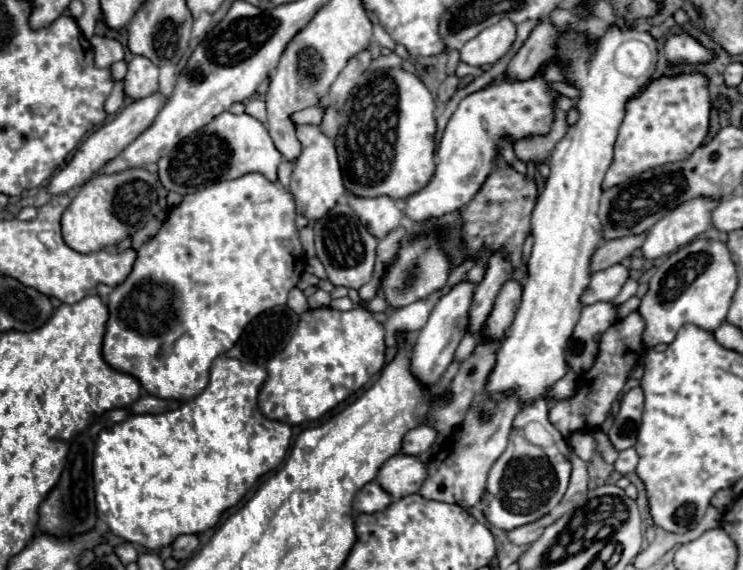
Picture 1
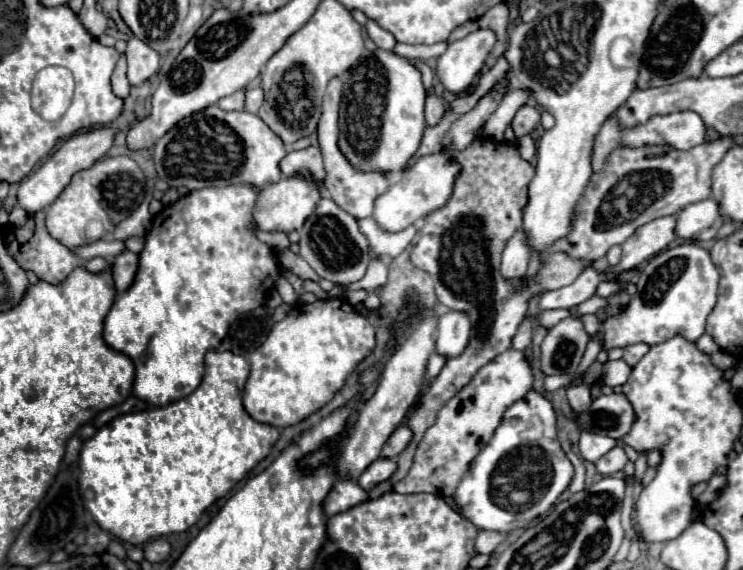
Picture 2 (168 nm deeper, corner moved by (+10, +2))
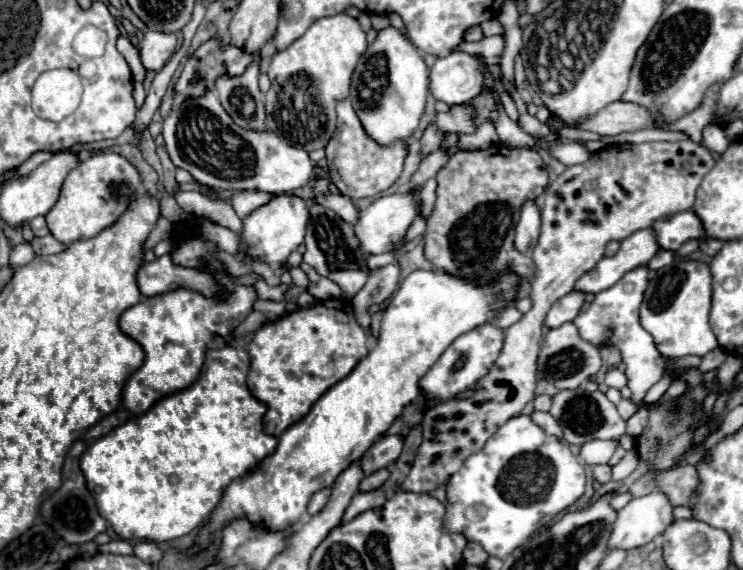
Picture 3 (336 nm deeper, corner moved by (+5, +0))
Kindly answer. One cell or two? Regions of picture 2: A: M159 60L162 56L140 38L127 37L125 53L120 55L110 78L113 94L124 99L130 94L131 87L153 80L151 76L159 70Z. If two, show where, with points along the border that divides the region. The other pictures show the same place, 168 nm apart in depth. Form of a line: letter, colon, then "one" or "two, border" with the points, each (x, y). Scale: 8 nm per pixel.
A: two, border (125, 55), (125, 75), (131, 86)

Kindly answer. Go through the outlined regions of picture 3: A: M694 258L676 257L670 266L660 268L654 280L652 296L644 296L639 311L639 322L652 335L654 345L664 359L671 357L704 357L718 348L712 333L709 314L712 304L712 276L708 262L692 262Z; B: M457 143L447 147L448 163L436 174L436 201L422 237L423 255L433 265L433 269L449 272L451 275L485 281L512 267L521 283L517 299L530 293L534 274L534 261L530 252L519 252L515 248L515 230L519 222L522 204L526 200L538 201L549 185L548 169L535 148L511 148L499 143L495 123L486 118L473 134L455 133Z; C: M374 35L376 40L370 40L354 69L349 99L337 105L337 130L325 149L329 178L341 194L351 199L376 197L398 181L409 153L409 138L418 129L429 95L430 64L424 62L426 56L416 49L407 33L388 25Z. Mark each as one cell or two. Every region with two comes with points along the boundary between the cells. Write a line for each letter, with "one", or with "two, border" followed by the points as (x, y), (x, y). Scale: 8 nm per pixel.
A: one
B: two, border (498, 143), (491, 144), (487, 148), (459, 150), (449, 157)
C: two, border (349, 99), (363, 129), (373, 139), (382, 144), (398, 139), (407, 142)

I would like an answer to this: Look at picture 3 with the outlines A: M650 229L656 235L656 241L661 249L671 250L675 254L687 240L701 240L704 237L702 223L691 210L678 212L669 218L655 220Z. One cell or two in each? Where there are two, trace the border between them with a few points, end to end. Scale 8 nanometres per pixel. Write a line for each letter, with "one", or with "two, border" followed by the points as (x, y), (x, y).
A: one

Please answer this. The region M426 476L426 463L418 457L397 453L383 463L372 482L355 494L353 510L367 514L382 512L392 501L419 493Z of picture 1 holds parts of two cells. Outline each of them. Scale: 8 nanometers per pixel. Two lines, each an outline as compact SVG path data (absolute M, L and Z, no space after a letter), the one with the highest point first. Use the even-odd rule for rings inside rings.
M397 453L383 463L374 479L392 501L397 501L419 493L426 476L426 463L420 462L418 457Z
M374 479L363 485L363 488L355 494L352 507L358 513L375 514L375 512L382 512L389 503L392 503L391 496L388 496Z

